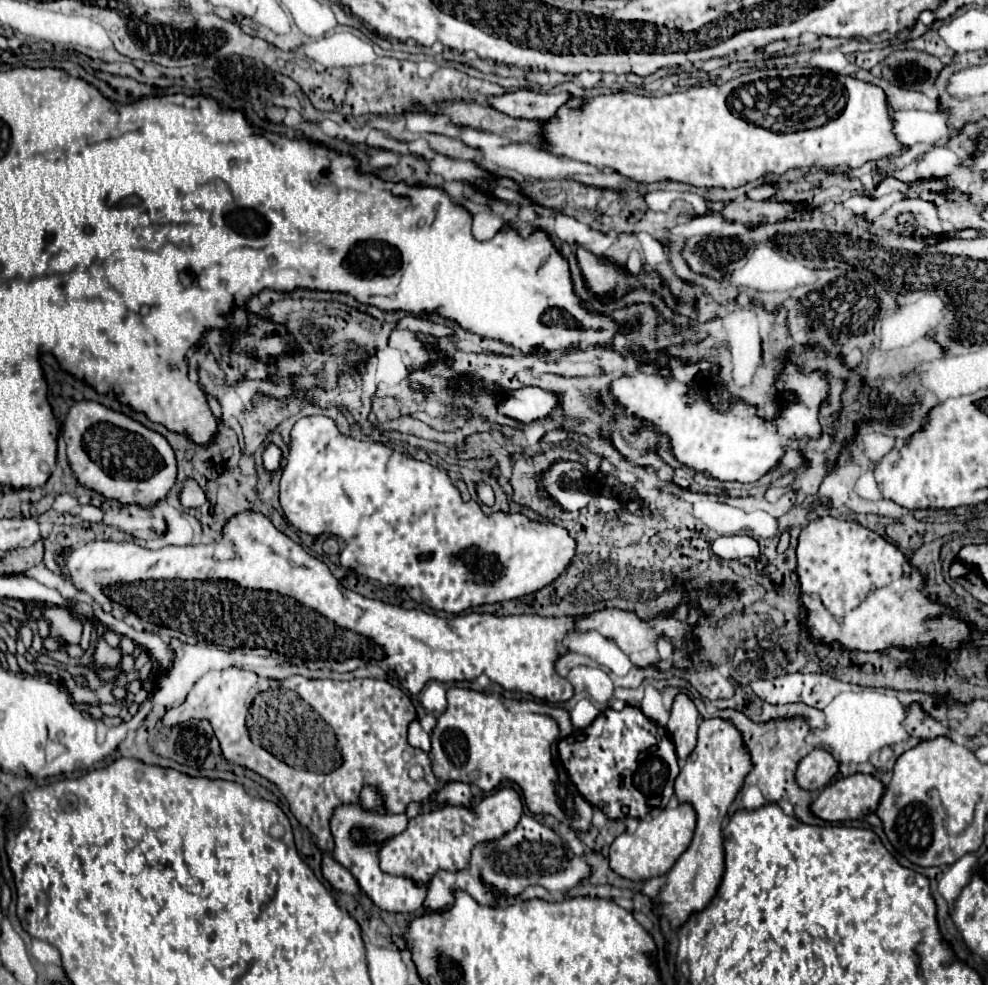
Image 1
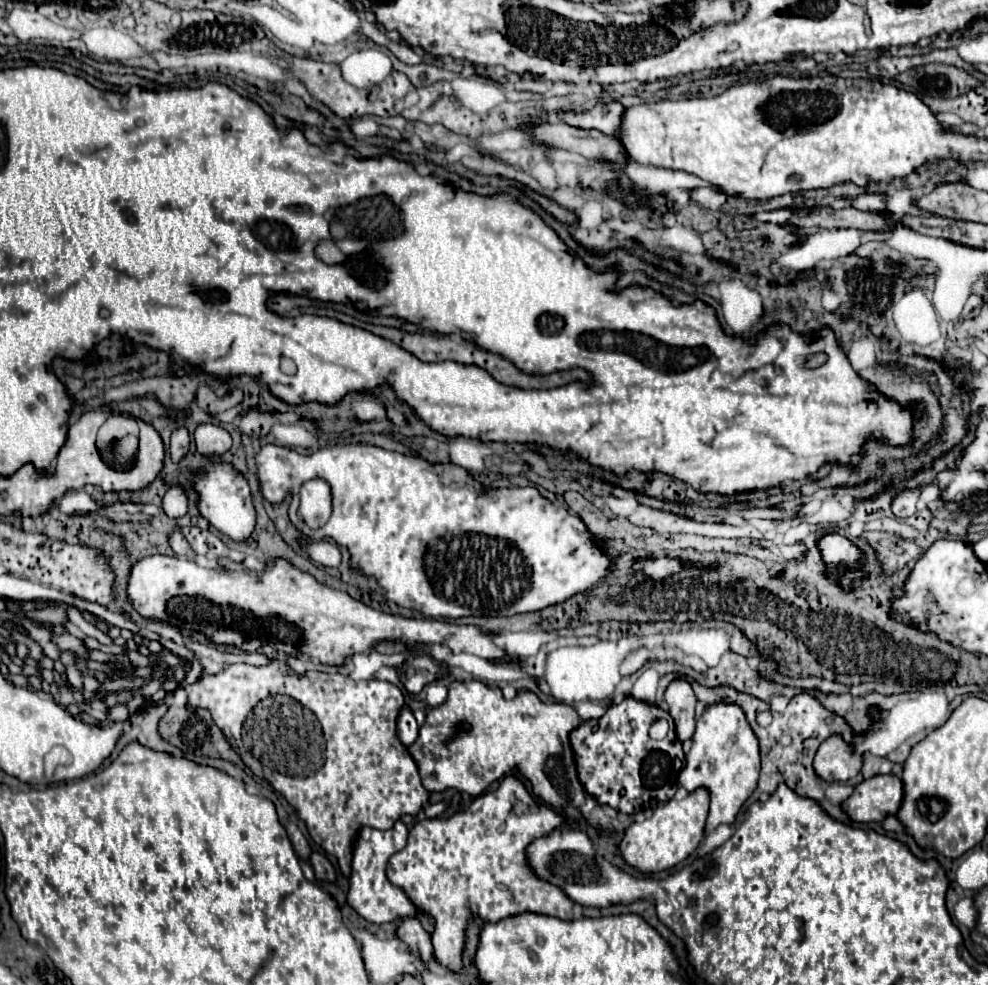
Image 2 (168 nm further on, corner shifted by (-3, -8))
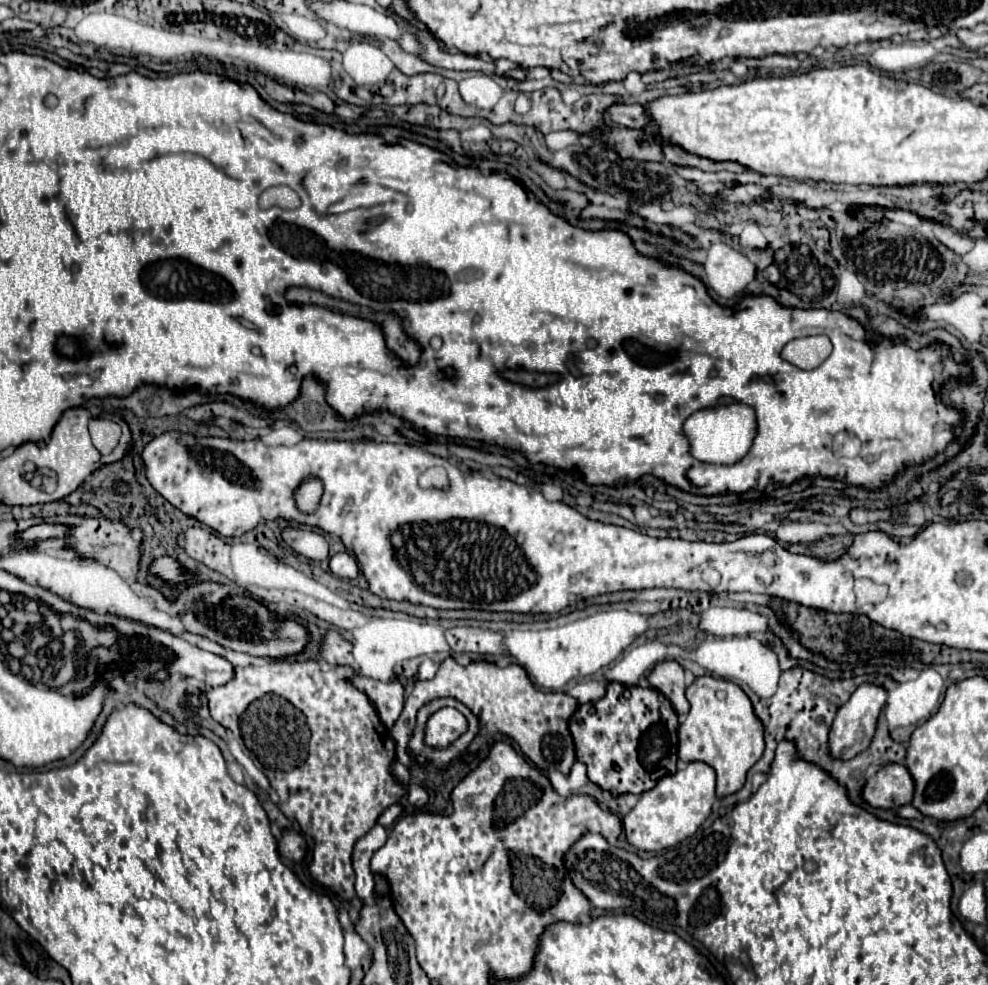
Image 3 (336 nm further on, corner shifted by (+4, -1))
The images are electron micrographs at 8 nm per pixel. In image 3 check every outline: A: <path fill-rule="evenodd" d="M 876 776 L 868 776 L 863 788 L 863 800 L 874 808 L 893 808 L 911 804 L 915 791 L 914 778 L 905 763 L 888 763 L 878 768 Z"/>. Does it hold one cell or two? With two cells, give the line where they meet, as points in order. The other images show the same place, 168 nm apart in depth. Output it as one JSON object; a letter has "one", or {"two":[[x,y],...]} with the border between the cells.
{"A":"one"}

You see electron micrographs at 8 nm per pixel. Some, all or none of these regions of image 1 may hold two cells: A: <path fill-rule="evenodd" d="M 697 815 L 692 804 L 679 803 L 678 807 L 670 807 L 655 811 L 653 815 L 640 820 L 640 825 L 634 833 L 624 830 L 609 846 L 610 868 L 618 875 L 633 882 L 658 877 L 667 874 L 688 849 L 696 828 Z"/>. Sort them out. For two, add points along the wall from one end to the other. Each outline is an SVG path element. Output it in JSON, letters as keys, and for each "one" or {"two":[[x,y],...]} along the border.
{"A":"one"}

